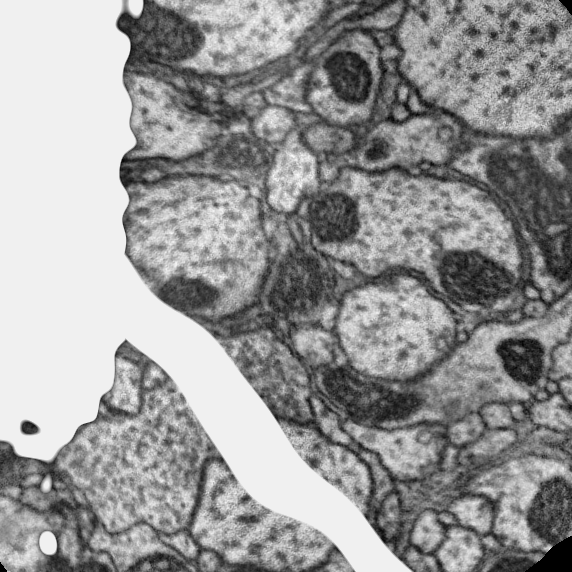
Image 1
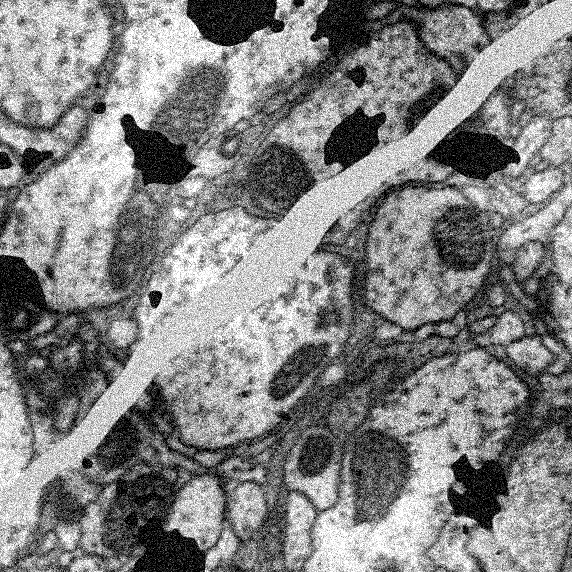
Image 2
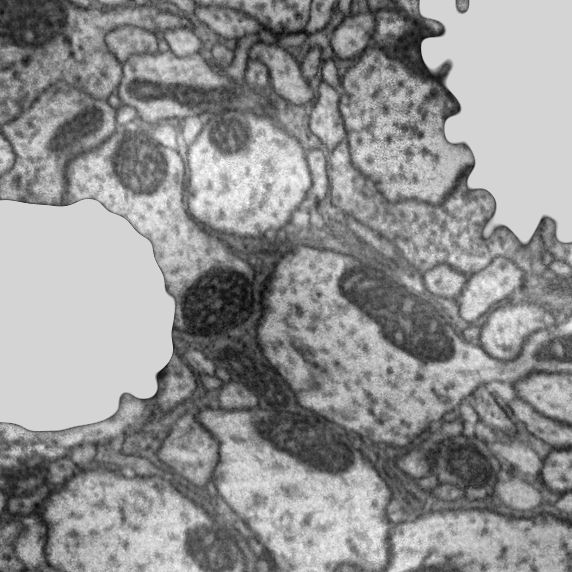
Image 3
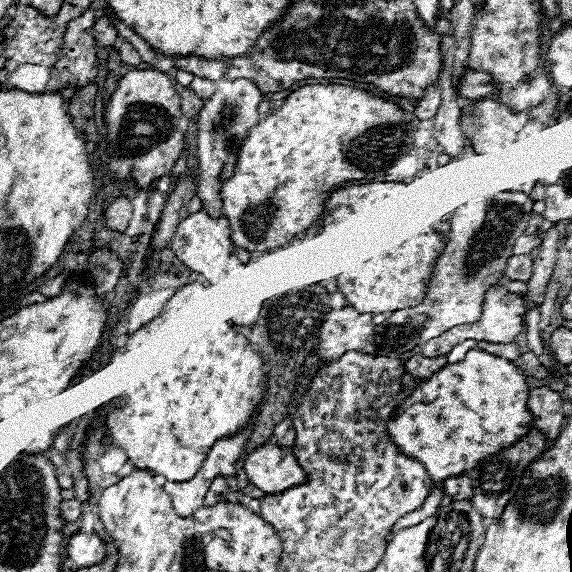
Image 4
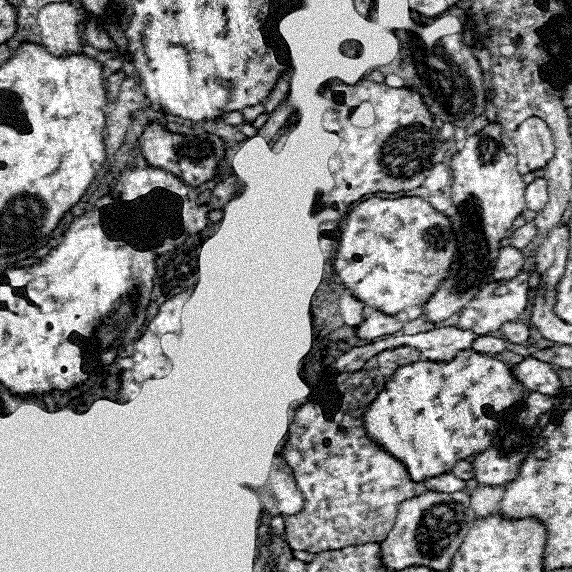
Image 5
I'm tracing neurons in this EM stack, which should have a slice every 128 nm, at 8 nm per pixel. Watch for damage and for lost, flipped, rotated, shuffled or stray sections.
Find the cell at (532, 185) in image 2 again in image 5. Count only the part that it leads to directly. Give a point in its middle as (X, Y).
(537, 193)

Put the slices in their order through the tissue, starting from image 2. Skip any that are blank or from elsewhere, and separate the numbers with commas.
2, 3, 5, 1, 4

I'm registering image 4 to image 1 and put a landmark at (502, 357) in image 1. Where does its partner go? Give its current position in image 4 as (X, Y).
(485, 211)

